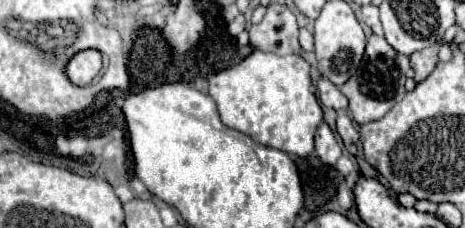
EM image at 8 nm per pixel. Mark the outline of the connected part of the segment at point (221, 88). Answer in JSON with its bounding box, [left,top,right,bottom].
[209,49,323,157]

